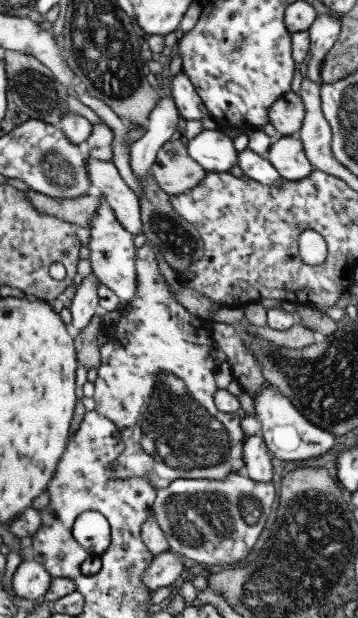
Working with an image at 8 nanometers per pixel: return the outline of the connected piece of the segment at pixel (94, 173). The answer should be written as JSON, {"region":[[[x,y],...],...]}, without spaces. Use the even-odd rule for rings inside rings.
{"region":[[[85,158],[85,167],[89,184],[96,186],[112,209],[115,219],[122,229],[132,237],[141,232],[139,204],[134,192],[120,179],[116,167],[111,161]]]}

